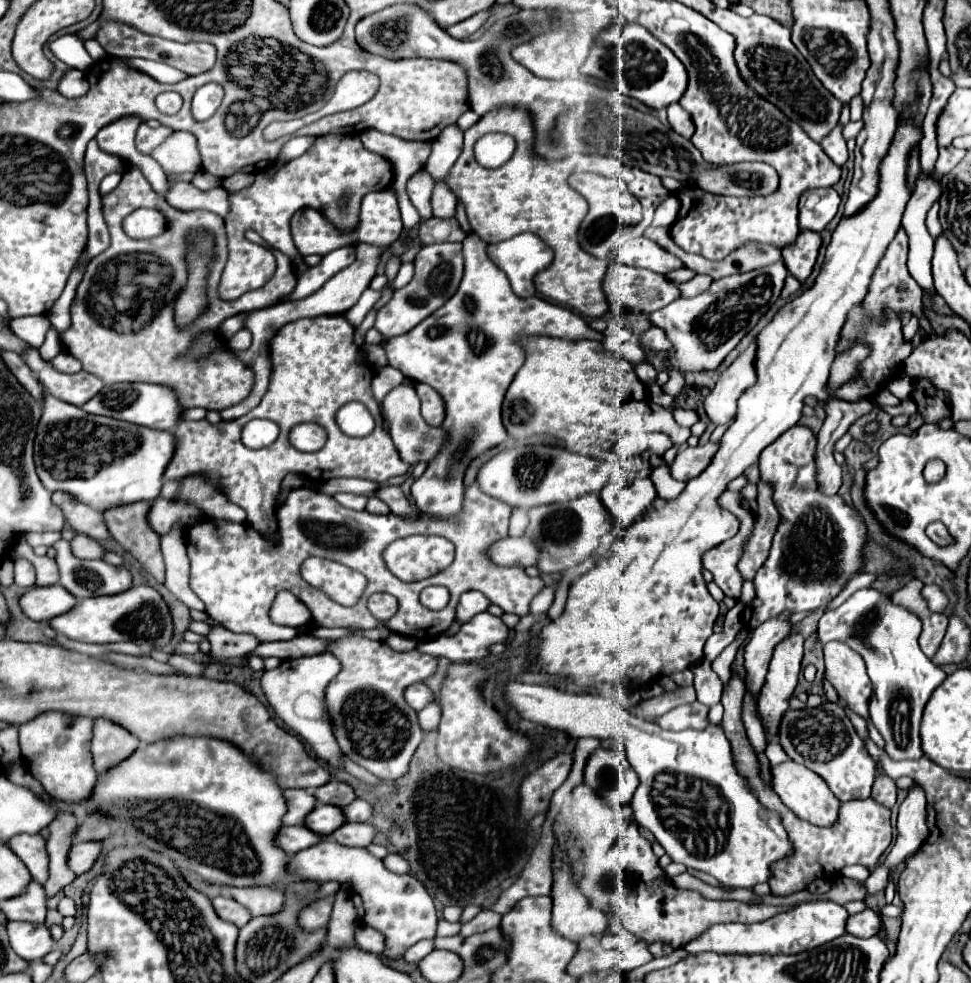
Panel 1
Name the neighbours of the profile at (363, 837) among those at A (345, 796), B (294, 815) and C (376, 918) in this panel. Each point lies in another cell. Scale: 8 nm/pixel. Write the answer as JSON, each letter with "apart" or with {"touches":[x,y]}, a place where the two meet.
{"A":"apart","B":"apart","C":{"touches":[344,844]}}

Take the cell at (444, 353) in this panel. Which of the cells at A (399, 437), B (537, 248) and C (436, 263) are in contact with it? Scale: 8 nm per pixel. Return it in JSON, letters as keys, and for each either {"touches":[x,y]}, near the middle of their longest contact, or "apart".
{"A":{"touches":[443,444]},"B":{"touches":[506,277]},"C":{"touches":[439,306]}}

